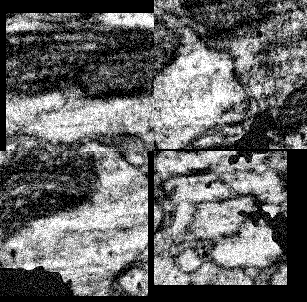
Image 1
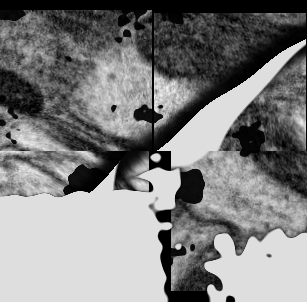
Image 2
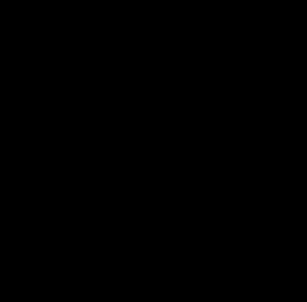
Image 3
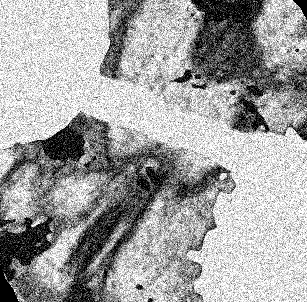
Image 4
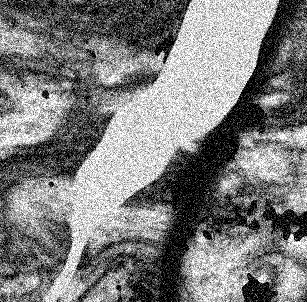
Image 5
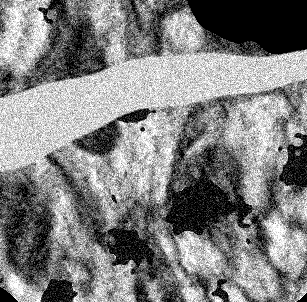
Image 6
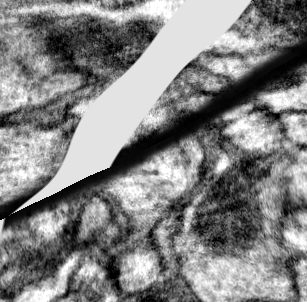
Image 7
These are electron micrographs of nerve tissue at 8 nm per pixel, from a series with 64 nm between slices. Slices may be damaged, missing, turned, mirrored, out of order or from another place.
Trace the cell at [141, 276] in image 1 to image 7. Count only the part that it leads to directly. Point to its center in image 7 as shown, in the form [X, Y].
[258, 249]

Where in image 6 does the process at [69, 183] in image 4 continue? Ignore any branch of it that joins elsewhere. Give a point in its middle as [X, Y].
[198, 257]

